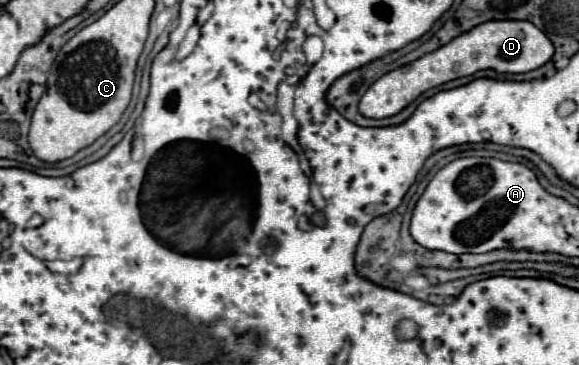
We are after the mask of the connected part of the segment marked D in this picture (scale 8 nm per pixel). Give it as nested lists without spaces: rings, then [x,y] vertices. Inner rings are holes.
[[[490,20],[478,24],[476,28],[456,36],[456,40],[448,42],[444,48],[430,52],[408,66],[396,68],[382,78],[378,78],[362,96],[360,112],[368,118],[388,118],[404,110],[410,102],[414,102],[422,92],[436,88],[454,78],[470,76],[478,70],[492,68],[502,74],[522,74],[546,64],[554,54],[552,42],[546,38],[542,30],[538,30],[528,20]]]

